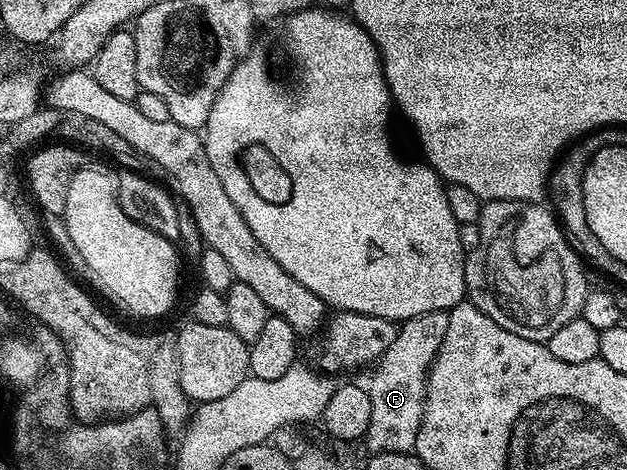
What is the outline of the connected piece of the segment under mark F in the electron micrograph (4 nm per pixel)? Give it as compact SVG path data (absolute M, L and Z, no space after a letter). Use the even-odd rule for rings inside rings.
M445 311L421 313L399 323L397 339L374 364L375 372L367 387L369 405L373 408L373 413L369 413L369 429L365 436L368 452L414 452L427 400L427 375L448 330L449 317Z

